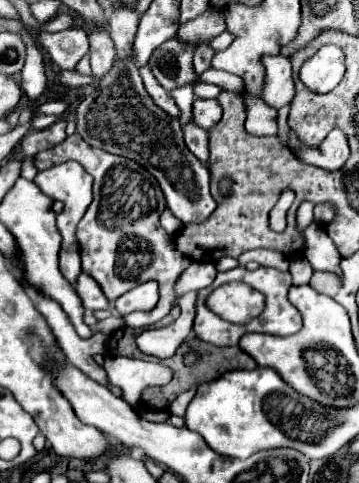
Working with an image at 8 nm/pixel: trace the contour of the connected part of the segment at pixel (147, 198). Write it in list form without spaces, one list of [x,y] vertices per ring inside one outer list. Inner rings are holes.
[[[78,133],[70,135],[66,141],[58,143],[52,149],[40,151],[32,157],[34,165],[42,171],[64,161],[78,161],[94,177],[94,199],[86,215],[78,223],[78,241],[82,245],[82,271],[88,271],[100,285],[102,293],[110,303],[120,295],[144,281],[158,281],[160,301],[156,309],[139,313],[130,313],[124,317],[126,327],[140,329],[150,327],[162,317],[166,317],[176,301],[174,285],[180,275],[192,263],[190,257],[176,249],[174,239],[160,227],[160,213],[166,209],[164,193],[158,181],[136,161],[130,161],[120,155],[112,155],[102,149],[90,147]]]

